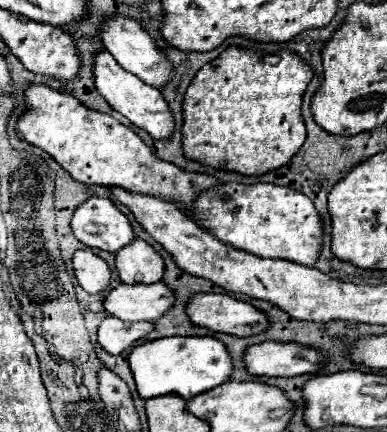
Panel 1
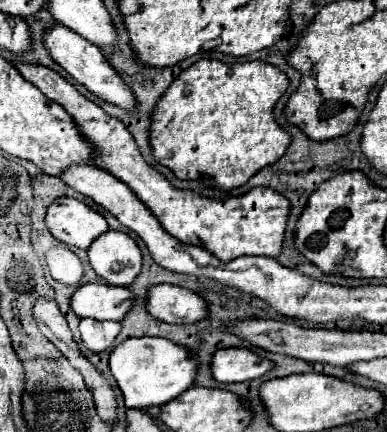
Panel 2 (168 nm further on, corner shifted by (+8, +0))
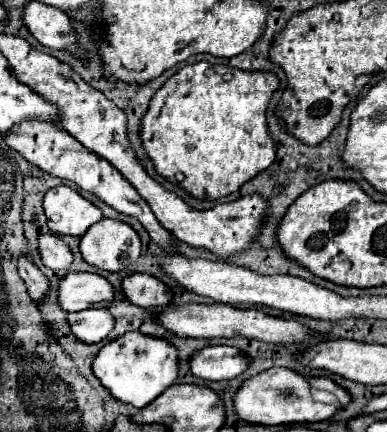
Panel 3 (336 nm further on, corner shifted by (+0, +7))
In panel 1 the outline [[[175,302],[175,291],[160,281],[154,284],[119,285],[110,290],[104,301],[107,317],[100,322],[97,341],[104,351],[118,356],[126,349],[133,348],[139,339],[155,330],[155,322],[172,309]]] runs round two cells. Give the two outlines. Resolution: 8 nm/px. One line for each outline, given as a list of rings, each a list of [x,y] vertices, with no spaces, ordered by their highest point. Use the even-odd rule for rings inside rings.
[[[160,281],[154,284],[119,285],[110,290],[104,301],[107,316],[126,322],[158,322],[172,309],[175,291]]]
[[[107,316],[100,322],[97,341],[104,351],[118,356],[126,349],[133,348],[139,339],[155,330],[155,323],[149,321],[126,322],[117,317]]]

